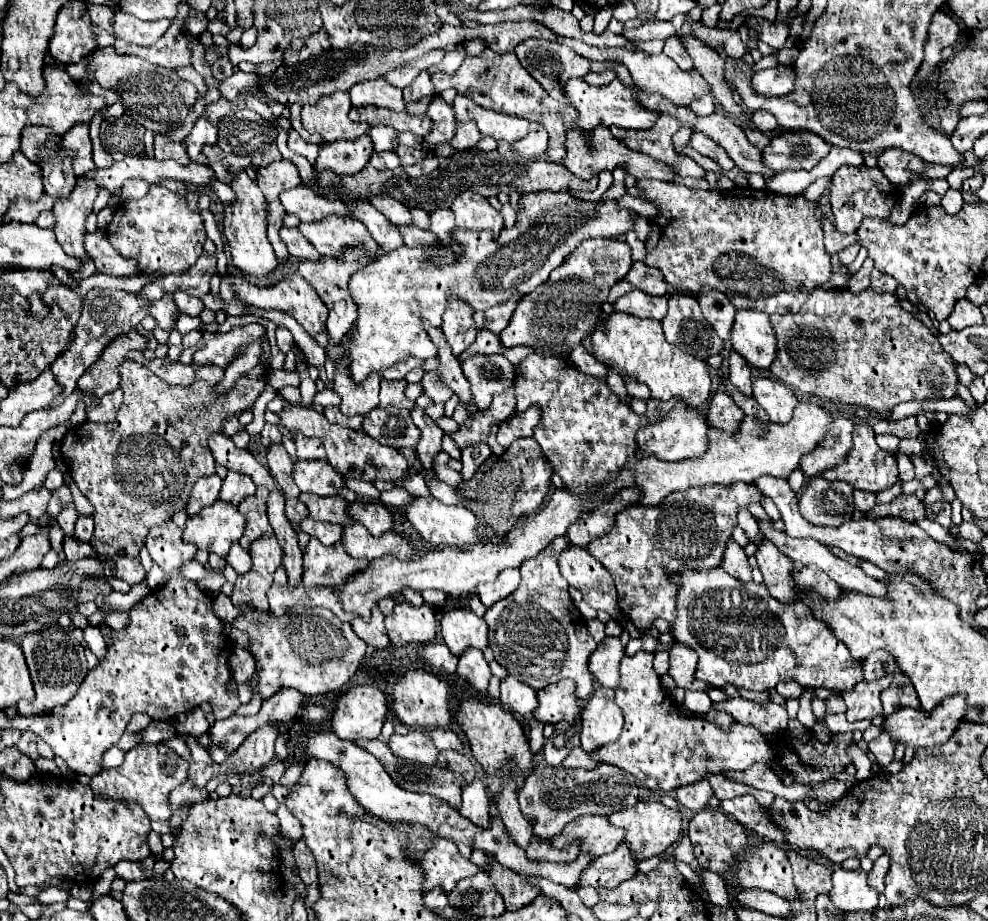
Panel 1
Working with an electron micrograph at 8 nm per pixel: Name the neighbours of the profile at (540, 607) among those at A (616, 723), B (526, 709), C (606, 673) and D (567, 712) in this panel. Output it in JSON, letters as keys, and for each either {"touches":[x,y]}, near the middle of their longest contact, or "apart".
{"A":{"touches":[591,694]},"B":{"touches":[523,682]},"C":{"touches":[589,666]},"D":{"touches":[562,679]}}

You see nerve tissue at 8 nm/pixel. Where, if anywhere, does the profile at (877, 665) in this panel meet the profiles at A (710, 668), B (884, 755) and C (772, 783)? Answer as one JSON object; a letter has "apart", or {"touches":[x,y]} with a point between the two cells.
{"A":{"touches":[861,670]},"B":"apart","C":"apart"}

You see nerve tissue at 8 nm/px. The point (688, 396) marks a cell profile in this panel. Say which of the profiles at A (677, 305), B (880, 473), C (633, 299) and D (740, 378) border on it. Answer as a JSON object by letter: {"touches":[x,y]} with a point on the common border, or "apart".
{"A":{"touches":[677,346]},"B":"apart","C":{"touches":[636,315]},"D":"apart"}

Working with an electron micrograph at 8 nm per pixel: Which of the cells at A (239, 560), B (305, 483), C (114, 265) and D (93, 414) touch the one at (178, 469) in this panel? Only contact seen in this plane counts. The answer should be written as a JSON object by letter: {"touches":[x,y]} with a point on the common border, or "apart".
{"A":"apart","B":"apart","C":"apart","D":{"touches":[116,413]}}

